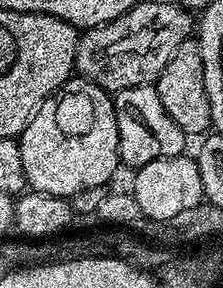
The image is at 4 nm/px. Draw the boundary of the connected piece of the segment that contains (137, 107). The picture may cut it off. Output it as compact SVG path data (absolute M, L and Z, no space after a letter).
M155 86L126 88L114 95L112 104L116 110L118 123L118 149L121 164L135 169L142 165L150 165L150 161L158 161L162 157L174 157L185 154L186 136L174 121L170 121L170 113L162 109L162 101L158 97Z

